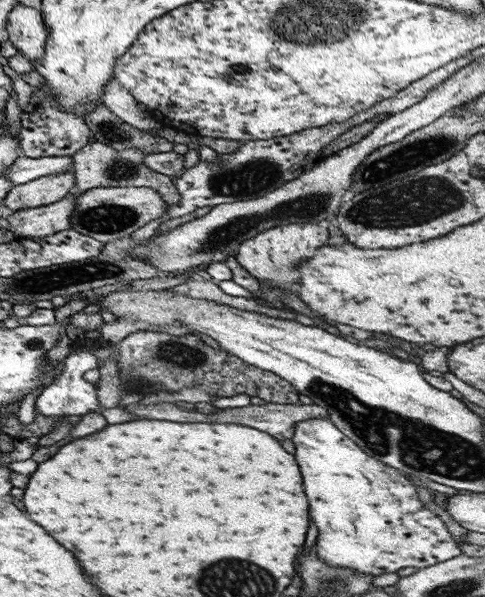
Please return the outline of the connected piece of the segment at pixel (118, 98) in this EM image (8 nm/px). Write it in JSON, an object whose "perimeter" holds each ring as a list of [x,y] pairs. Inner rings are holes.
{"perimeter":[[[114,78],[102,87],[102,103],[116,117],[147,134],[164,126],[154,117],[140,112],[134,98]]]}

